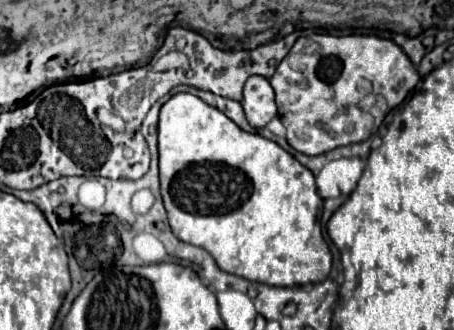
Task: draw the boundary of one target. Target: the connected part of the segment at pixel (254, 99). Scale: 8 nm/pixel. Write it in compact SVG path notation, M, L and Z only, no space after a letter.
M249 76L243 90L243 110L253 128L263 128L277 114L275 94L267 78Z

